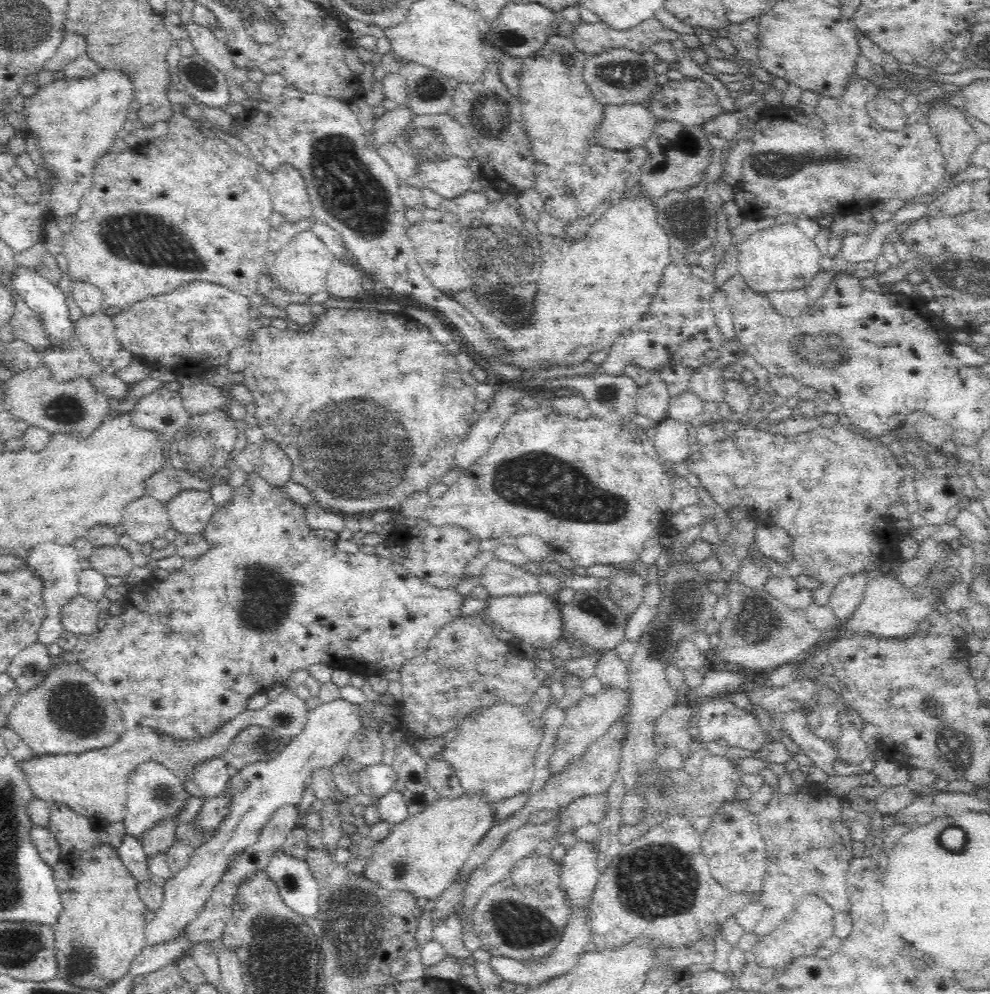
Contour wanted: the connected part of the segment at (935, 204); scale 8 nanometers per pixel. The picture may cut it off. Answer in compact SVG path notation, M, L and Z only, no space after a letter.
M966 181L954 190L948 190L927 205L927 215L936 218L954 217L969 212L970 195L974 182Z

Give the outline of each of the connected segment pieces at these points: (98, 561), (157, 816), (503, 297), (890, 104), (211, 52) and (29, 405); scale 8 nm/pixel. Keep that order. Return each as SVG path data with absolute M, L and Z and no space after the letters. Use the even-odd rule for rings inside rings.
M124 543L93 548L88 555L88 560L91 562L91 567L101 572L105 577L118 576L118 578L124 579L133 567L130 554L125 550Z
M154 761L141 764L128 779L127 811L123 820L126 834L140 841L147 832L159 827L160 823L177 822L183 814L183 808L187 807L188 800L195 794L190 783L185 782L172 769Z
M537 283L494 288L482 288L473 284L471 289L476 290L478 301L482 302L494 316L500 318L505 327L514 330L528 325L530 315L534 312L532 298L538 290Z
M881 93L867 102L866 113L880 127L891 131L900 130L906 126L908 120L908 114L902 108L901 102L894 102Z
M192 18L185 27L195 51L200 56L205 57L212 65L226 74L234 71L236 68L234 54L230 53L228 44L216 38L214 29L194 22Z
M42 365L36 370L21 372L5 383L3 404L5 410L29 427L38 427L52 434L82 434L92 438L92 434L110 417L108 397L99 394L90 379L79 378L57 383L50 371Z

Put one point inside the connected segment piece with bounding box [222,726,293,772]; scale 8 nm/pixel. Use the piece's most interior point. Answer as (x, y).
(256, 744)

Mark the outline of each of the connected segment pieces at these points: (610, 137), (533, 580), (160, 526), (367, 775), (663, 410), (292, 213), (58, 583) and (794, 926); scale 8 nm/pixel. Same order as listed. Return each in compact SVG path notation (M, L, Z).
M622 102L620 104L605 105L604 120L600 125L595 140L599 144L611 149L630 149L643 146L644 142L652 136L658 119L650 112L647 103Z
M492 559L481 574L481 584L488 592L488 598L520 596L541 592L538 576L508 561Z
M140 496L124 508L124 520L120 524L126 532L126 538L138 542L152 542L161 537L170 524L167 505L158 502L152 496Z
M375 764L359 771L360 790L368 796L384 796L394 789L396 780L400 779L393 764Z
M656 370L639 388L637 413L658 423L667 418L671 398L668 384L661 371Z
M281 166L274 174L269 193L273 211L284 216L284 222L294 224L313 216L313 207L304 177L290 166Z
M42 544L42 546L36 546L29 550L29 557L26 561L30 564L30 569L34 571L34 574L43 582L43 597L47 605L47 615L37 638L45 645L56 643L63 633L58 610L62 608L62 604L72 600L72 596L79 594L78 574L82 570L80 565L82 559L83 556L72 545Z
M808 894L796 906L796 922L782 922L777 930L759 940L751 951L758 965L768 967L788 965L797 957L815 955L819 947L834 944L834 918L837 911L816 894Z

